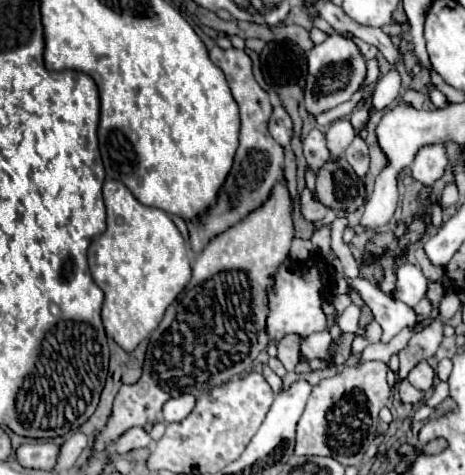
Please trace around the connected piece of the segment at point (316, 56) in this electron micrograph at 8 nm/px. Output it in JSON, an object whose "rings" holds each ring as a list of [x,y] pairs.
{"rings":[[[339,33],[331,35],[325,43],[315,45],[309,51],[309,75],[305,87],[307,111],[319,115],[327,109],[337,107],[343,101],[349,101],[353,93],[363,87],[365,75],[367,75],[367,57],[361,53],[353,37],[345,37]]]}

